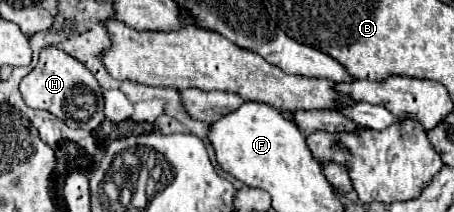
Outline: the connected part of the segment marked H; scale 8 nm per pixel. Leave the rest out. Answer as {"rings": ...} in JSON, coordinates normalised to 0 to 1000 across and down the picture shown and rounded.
{"rings":[[[126,222],[90,241],[81,316],[46,382],[46,448],[73,514],[99,514],[161,608],[209,618],[227,571],[227,439],[200,335]]]}

